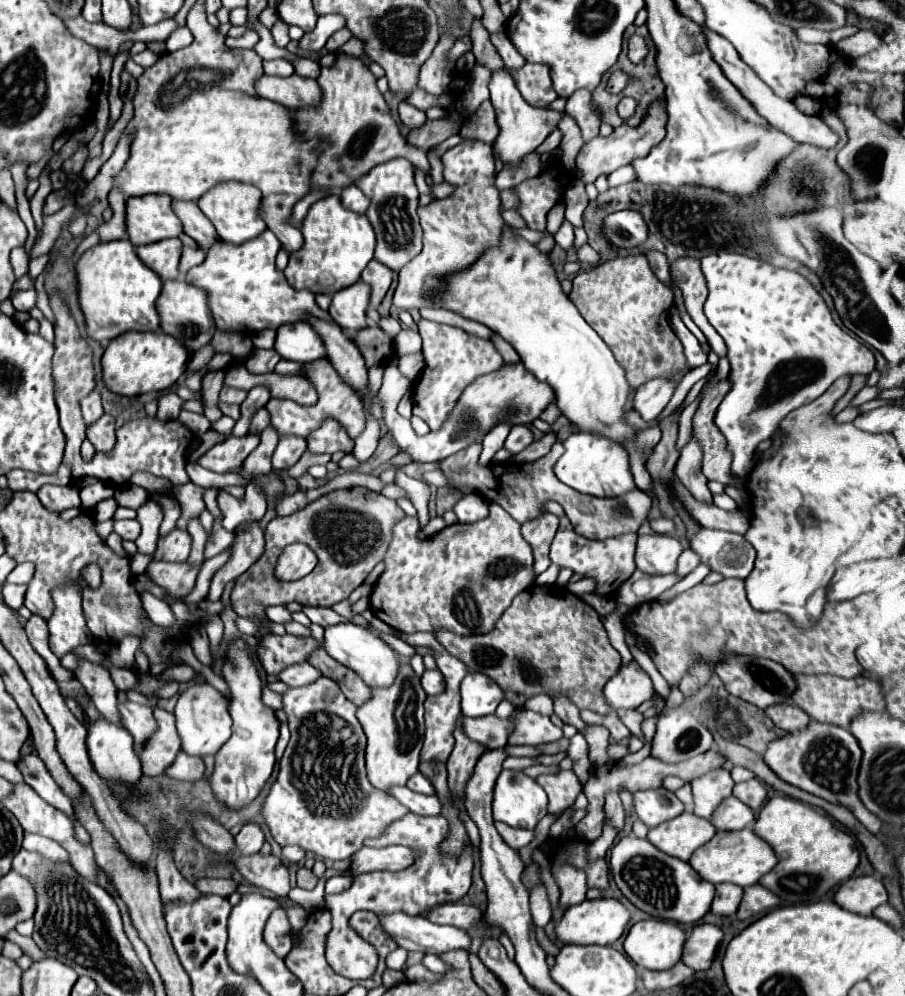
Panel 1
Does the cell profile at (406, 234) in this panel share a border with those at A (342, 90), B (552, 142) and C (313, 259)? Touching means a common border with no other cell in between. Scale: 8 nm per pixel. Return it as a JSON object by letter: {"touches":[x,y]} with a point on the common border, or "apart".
{"A":{"touches":[387,161]},"B":"apart","C":{"touches":[374,233]}}

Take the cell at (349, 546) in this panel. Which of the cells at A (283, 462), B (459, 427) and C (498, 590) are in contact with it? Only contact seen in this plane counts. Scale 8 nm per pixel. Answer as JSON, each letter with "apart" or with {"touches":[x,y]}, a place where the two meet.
{"A":"apart","B":"apart","C":{"touches":[391,536]}}

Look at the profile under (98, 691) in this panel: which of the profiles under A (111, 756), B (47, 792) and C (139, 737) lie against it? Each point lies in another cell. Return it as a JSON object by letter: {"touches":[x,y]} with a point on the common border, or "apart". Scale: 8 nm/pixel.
{"A":{"touches":[112,722]},"B":"apart","C":{"touches":[120,715]}}

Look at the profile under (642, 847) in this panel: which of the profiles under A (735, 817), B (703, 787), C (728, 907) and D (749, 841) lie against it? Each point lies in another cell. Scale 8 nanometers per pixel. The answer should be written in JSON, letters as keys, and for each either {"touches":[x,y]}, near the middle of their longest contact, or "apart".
{"A":"apart","B":"apart","C":{"touches":[713,897]},"D":{"touches":[700,875]}}

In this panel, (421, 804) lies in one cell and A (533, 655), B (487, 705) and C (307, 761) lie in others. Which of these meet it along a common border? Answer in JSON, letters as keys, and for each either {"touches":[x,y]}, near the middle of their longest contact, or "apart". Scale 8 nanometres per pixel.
{"A":"apart","B":"apart","C":{"touches":[399,801]}}

